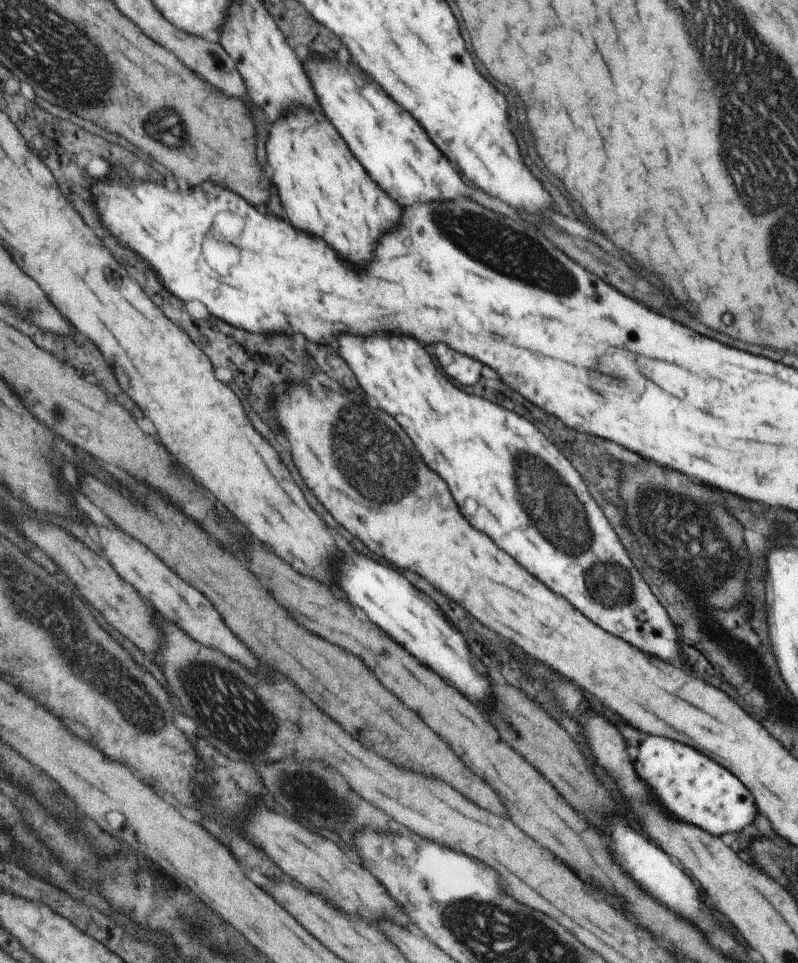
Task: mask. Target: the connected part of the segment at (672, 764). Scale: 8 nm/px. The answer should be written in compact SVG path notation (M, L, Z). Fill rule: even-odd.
M647 736L639 744L635 772L639 772L643 782L651 788L651 792L655 792L655 800L663 804L665 812L671 812L675 820L683 820L685 824L695 824L697 828L711 832L711 836L739 832L755 816L751 794L733 774L701 752L675 740Z

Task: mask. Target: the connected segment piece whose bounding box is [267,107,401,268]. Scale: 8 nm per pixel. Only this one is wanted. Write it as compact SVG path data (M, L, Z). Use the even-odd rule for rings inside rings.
M299 107L282 118L277 124L273 123L267 150L273 180L289 220L297 228L325 238L335 250L361 268L371 258L375 240L397 224L401 208L365 174L323 110L315 112L311 107Z

